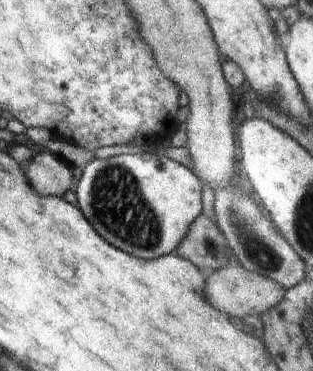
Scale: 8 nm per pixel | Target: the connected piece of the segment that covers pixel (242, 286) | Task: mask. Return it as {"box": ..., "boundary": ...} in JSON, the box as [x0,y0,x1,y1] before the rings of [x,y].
{"box":[206,264,286,318],"boundary":[[[228,264],[206,275],[206,298],[208,302],[232,318],[244,318],[244,316],[260,316],[266,310],[274,308],[283,298],[286,290],[277,282],[246,270],[240,264]]]}

